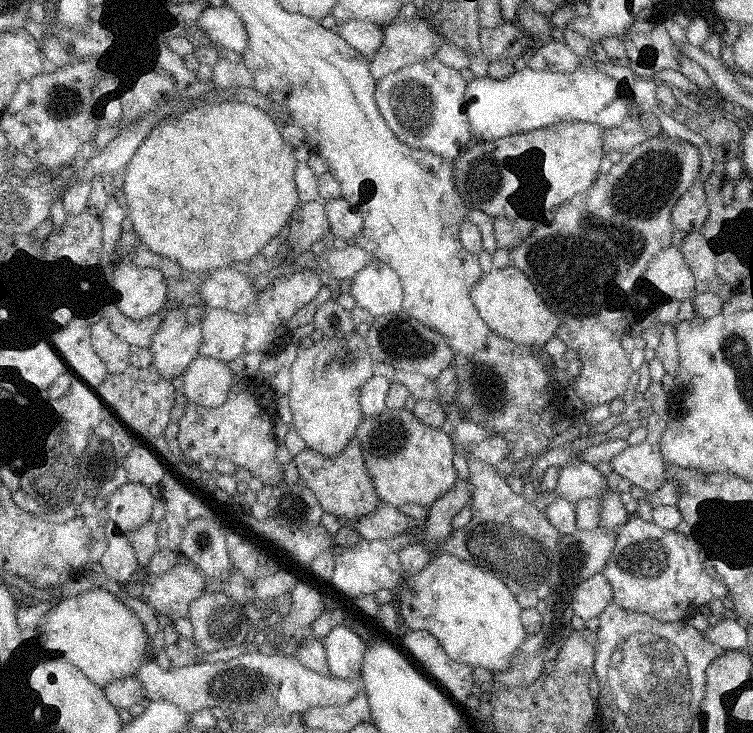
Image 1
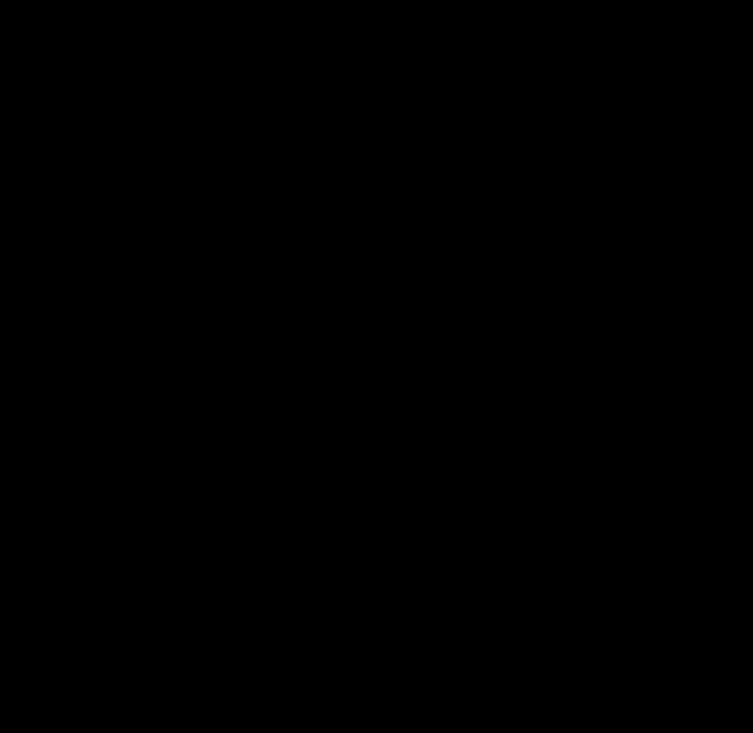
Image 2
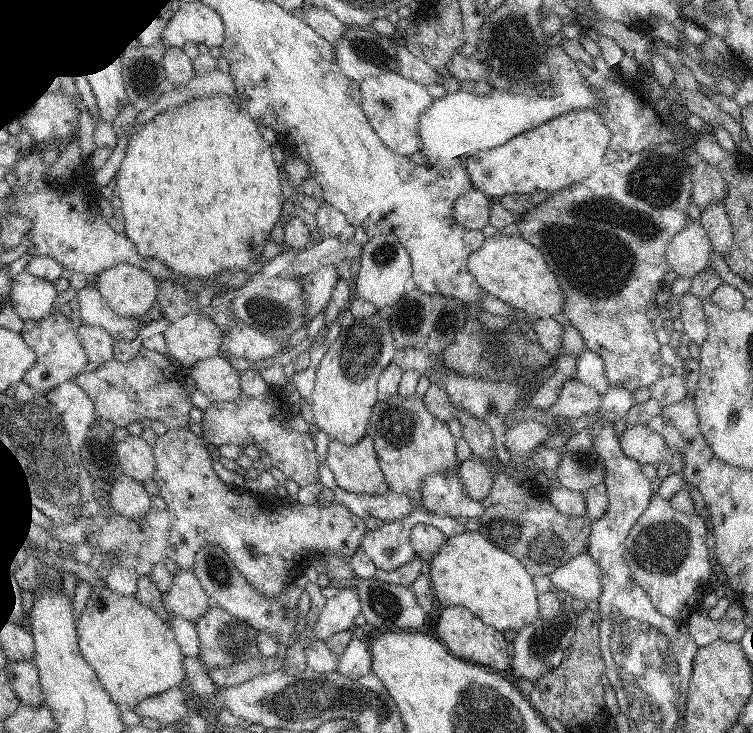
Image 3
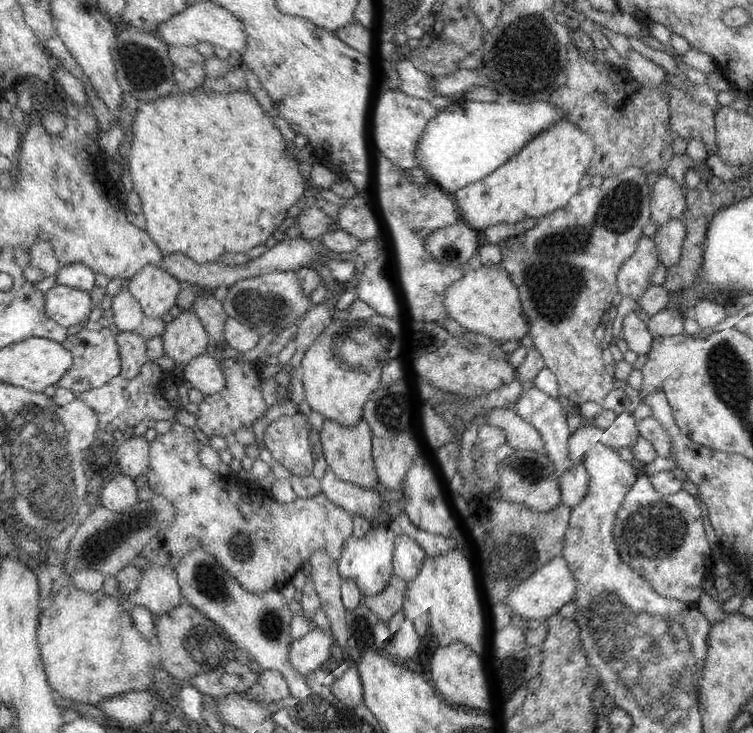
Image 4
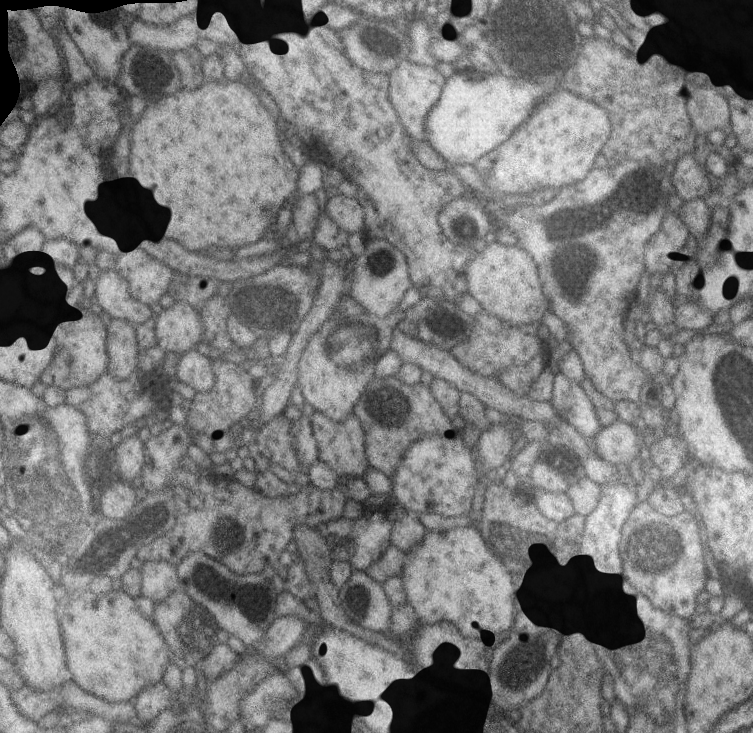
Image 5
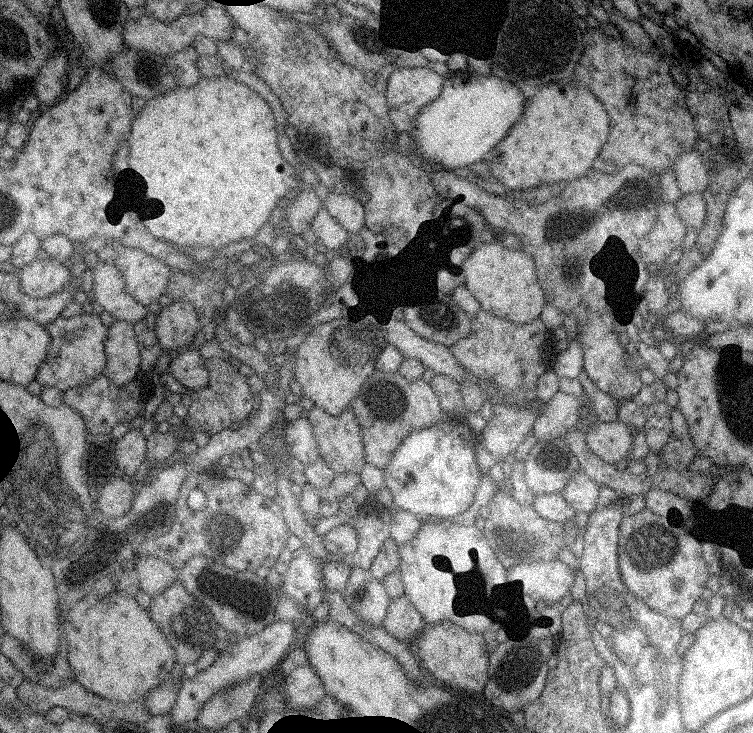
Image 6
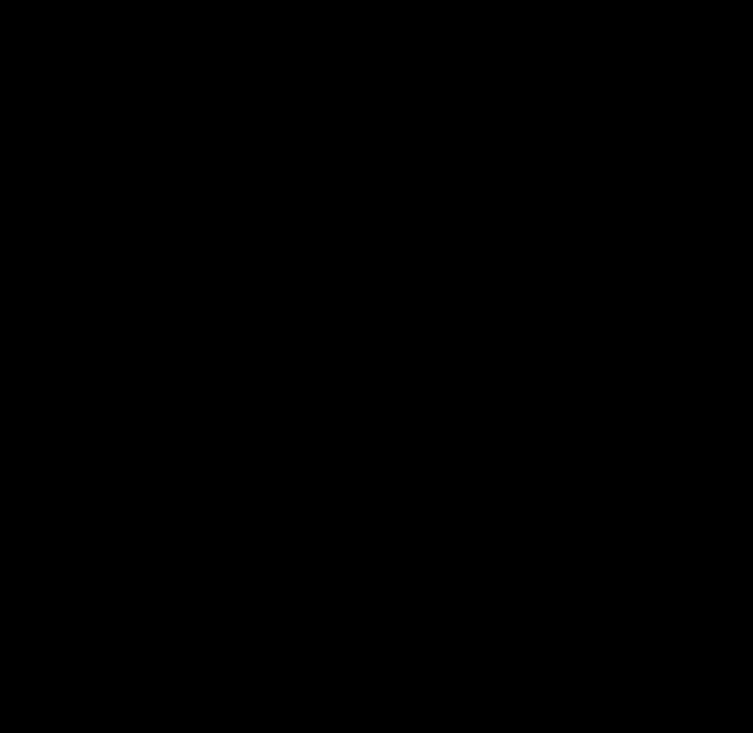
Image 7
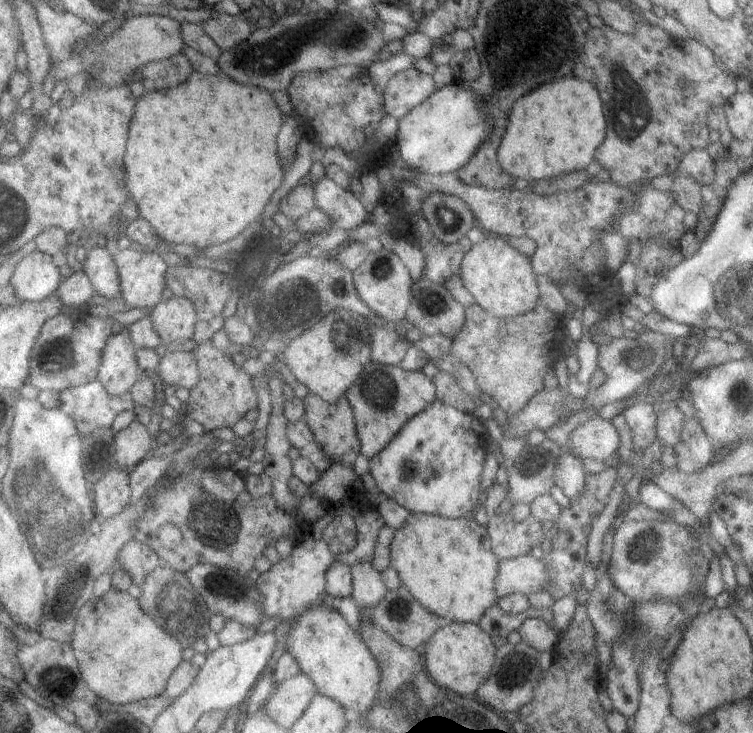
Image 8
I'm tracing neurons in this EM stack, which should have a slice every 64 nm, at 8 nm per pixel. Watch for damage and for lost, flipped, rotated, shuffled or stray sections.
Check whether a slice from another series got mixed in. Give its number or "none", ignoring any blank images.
none

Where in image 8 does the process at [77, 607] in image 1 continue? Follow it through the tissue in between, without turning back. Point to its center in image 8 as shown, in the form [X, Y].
[123, 656]

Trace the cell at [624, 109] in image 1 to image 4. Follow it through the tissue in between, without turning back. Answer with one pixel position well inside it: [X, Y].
[471, 140]

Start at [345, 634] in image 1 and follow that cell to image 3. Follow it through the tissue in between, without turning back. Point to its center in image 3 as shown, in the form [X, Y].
[354, 662]

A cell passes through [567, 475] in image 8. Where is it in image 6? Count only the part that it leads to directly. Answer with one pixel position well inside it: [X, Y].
[582, 495]

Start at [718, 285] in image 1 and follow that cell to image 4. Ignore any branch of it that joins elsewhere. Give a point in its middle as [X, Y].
[669, 239]

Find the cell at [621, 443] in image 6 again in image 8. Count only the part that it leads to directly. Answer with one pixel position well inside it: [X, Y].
[597, 440]

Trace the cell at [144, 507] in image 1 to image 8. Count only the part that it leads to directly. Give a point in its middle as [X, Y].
[112, 494]

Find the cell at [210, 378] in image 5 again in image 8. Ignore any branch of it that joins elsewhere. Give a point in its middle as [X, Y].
[179, 370]

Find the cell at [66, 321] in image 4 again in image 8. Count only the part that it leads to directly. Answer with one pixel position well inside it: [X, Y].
[36, 276]

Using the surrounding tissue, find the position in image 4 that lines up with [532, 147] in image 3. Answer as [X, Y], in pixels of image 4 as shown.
[519, 175]

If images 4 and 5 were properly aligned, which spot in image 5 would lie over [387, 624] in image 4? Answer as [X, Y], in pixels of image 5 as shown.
[385, 590]

